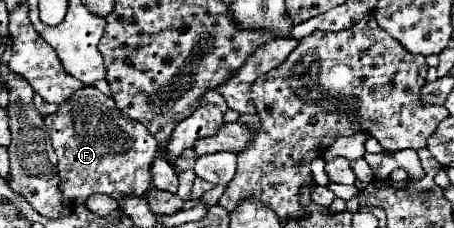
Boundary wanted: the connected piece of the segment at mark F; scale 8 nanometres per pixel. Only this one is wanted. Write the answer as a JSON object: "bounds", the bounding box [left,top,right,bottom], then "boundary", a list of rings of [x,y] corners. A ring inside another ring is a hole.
{"bounds":[44,87,158,203],"boundary":[[[82,87],[76,91],[70,99],[66,99],[64,105],[54,115],[44,117],[46,127],[52,137],[52,145],[58,155],[58,173],[60,173],[60,189],[66,197],[74,199],[76,203],[86,203],[90,193],[104,193],[116,201],[120,201],[126,195],[142,197],[152,187],[152,161],[158,155],[158,141],[150,135],[150,131],[138,123],[132,121],[128,115],[124,117],[114,99],[100,93],[96,87]]]}

